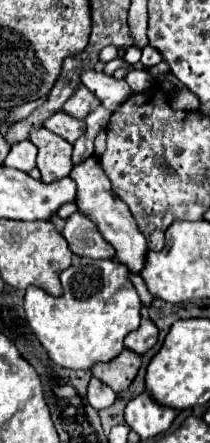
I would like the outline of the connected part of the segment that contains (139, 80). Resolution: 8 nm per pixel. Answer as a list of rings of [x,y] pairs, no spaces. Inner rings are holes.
[[[130,70],[128,76],[124,78],[128,82],[128,86],[132,88],[132,92],[146,92],[148,88],[152,88],[152,76],[146,70]]]

